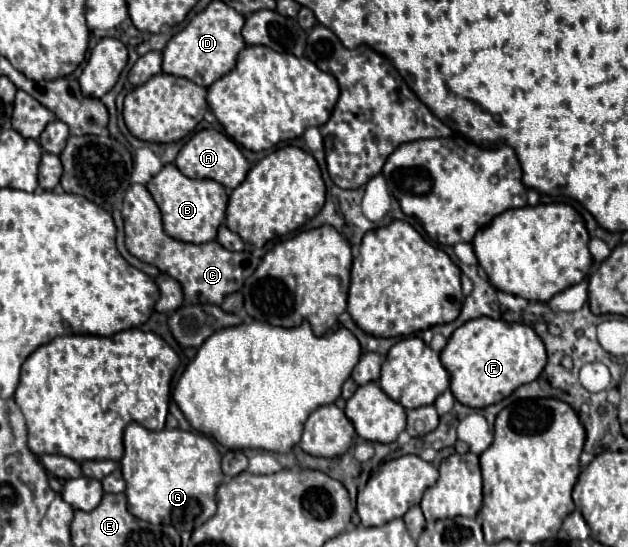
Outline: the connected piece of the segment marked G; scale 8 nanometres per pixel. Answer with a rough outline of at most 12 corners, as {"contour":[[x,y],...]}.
{"contour":[[124,431],[136,519],[192,531],[216,513],[220,453],[200,433]]}

